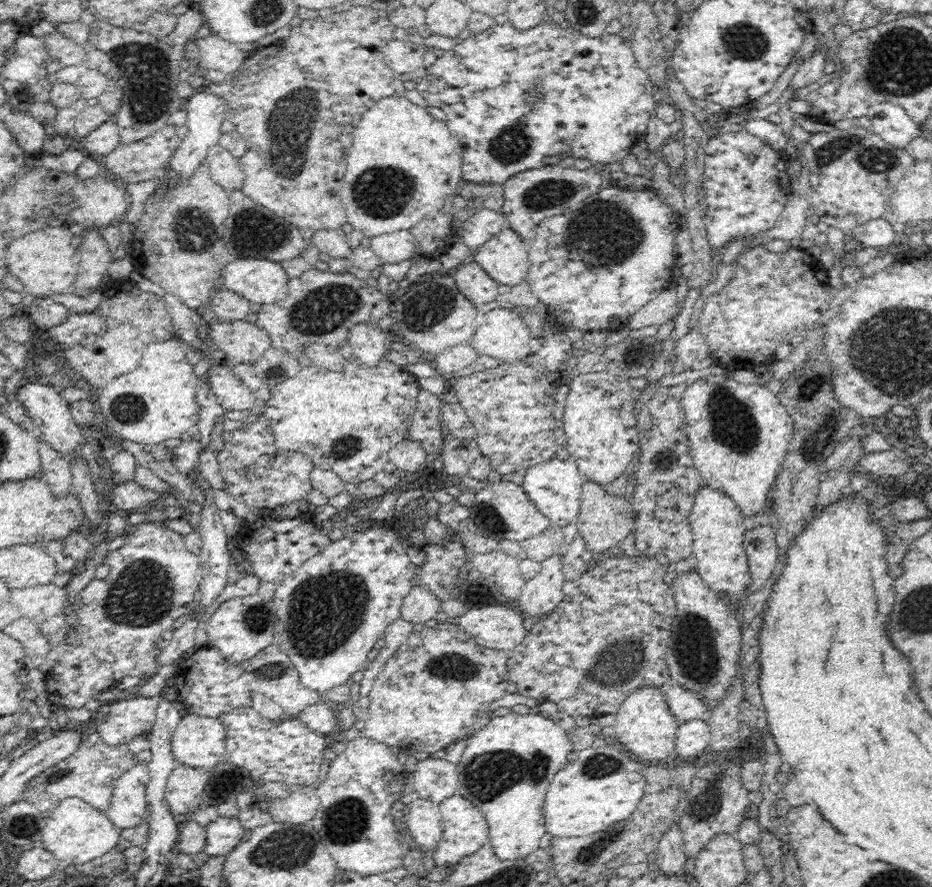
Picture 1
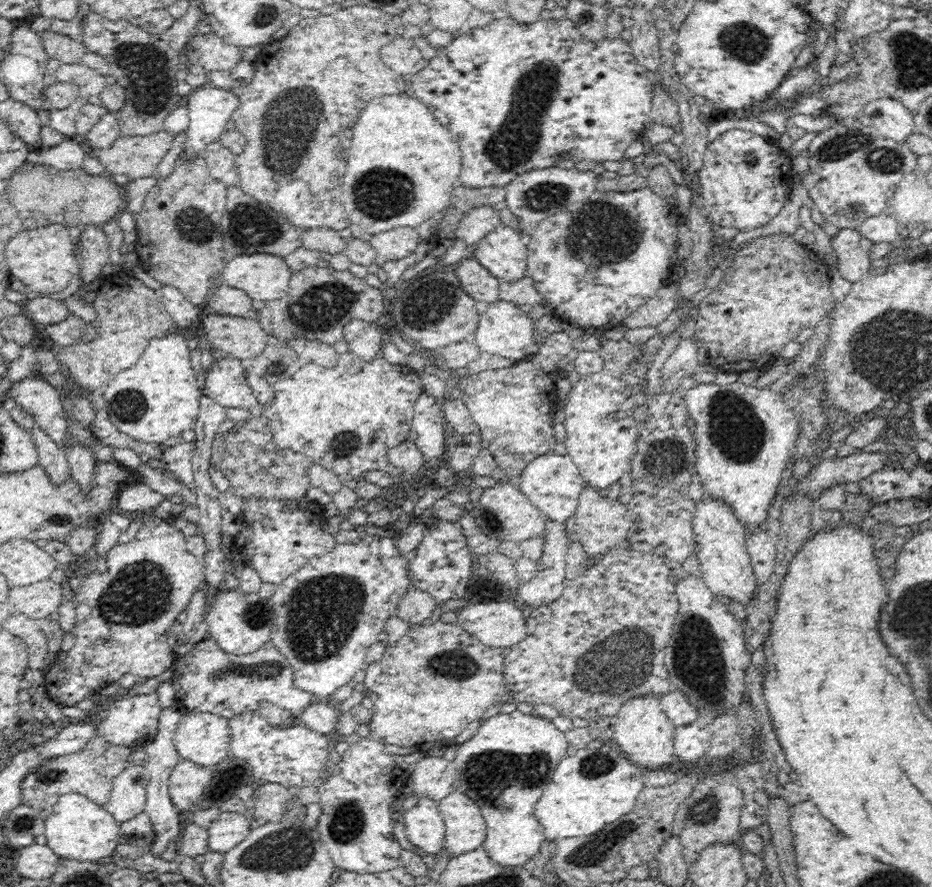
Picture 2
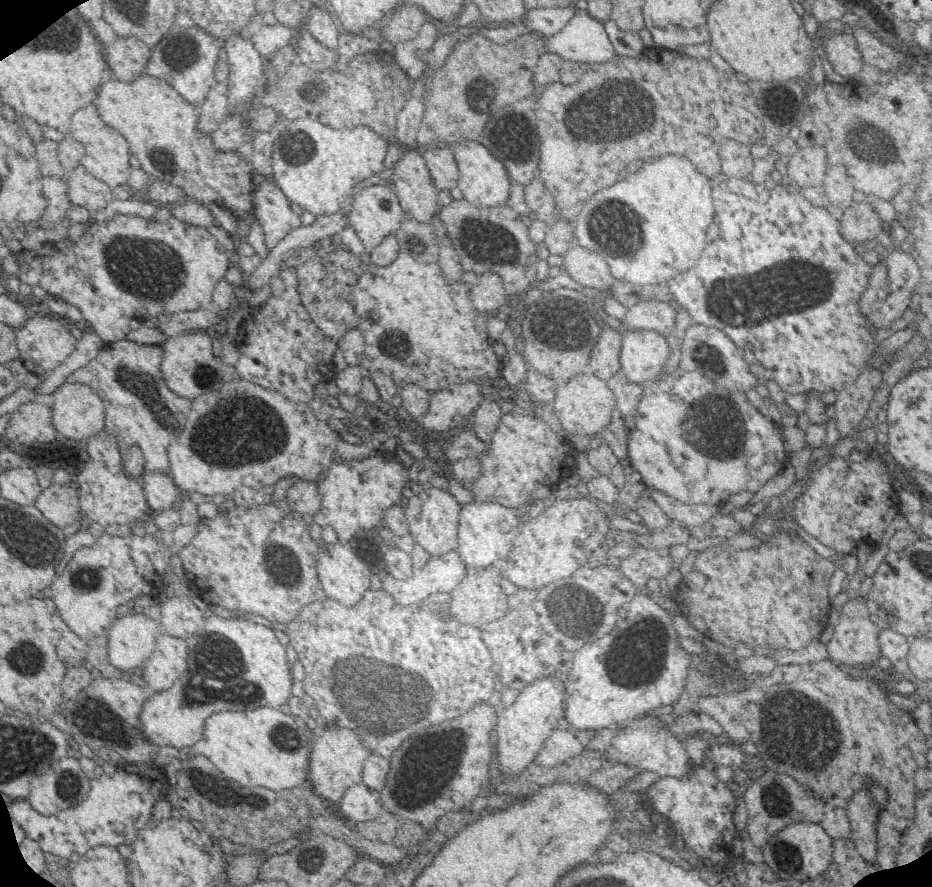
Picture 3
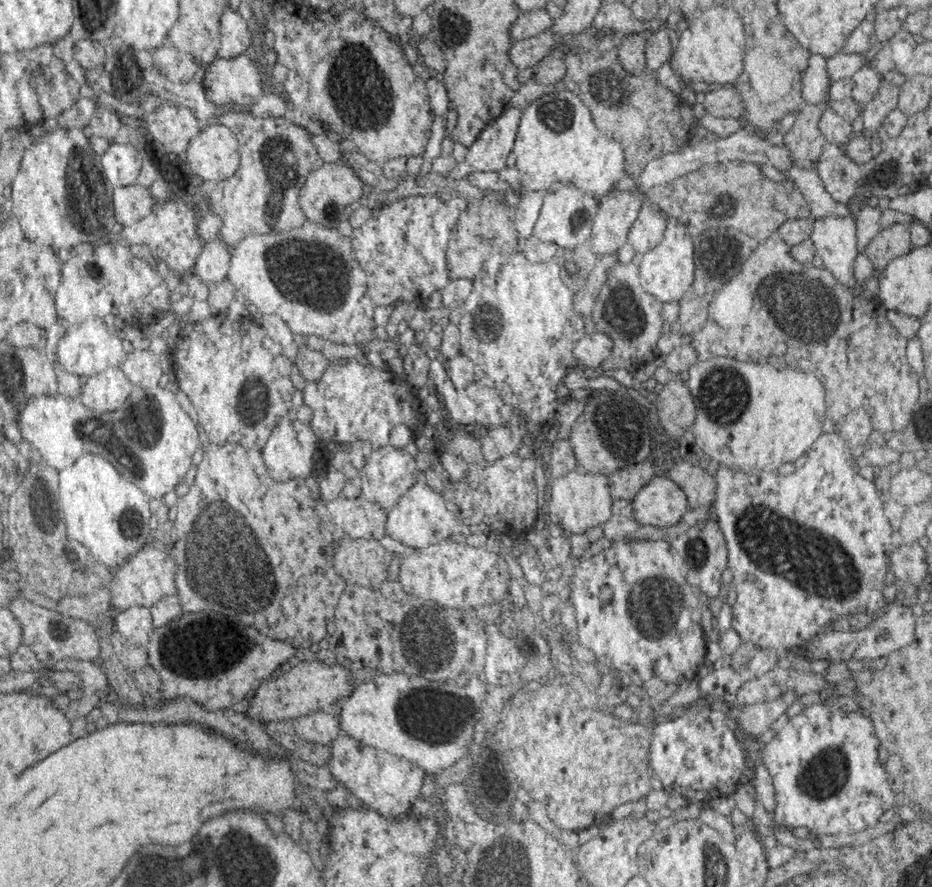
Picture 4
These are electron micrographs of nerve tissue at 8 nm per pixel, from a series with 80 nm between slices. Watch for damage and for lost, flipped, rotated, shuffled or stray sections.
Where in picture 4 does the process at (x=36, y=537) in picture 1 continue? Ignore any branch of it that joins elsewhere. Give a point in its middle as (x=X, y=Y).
(x=473, y=12)

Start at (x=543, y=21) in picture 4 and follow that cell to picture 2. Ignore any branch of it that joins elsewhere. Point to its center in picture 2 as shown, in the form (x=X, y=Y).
(x=53, y=460)

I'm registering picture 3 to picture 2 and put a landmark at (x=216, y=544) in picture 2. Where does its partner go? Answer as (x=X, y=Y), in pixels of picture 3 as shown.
(x=236, y=304)

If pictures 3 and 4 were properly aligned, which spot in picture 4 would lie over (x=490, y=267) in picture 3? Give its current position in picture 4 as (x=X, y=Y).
(x=607, y=334)

